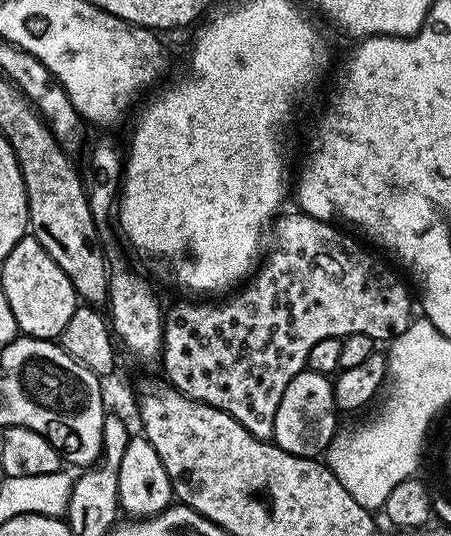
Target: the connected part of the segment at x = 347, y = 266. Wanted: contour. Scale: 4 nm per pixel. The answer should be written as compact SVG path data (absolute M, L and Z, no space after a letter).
M303 212L295 213L288 215L285 213L283 216L275 219L274 234L276 230L277 250L270 251L271 249L269 249L263 255L262 265L255 271L251 281L241 285L235 292L213 301L216 302L213 306L176 306L172 311L168 310L163 315L164 341L162 363L164 362L164 370L168 373L166 375L167 381L175 386L177 390L185 391L188 397L196 398L199 402L205 402L211 406L216 406L222 412L234 416L234 420L244 423L244 427L253 436L265 440L272 438L274 416L278 412L278 404L282 404L282 392L286 392L286 384L290 384L290 380L294 380L294 376L298 376L301 370L307 367L310 348L314 348L314 344L318 344L318 340L326 340L327 338L341 339L351 334L365 334L373 338L373 340L380 340L380 338L385 338L385 340L393 339L402 336L402 332L406 332L406 328L414 320L414 313L412 314L414 298L413 295L412 298L408 295L408 290L404 287L405 279L403 277L400 279L386 263L379 262L371 254L371 252L373 253L371 249L368 249L369 251L363 250L350 235L343 234L340 231L343 229L339 225L332 222L323 222Z

